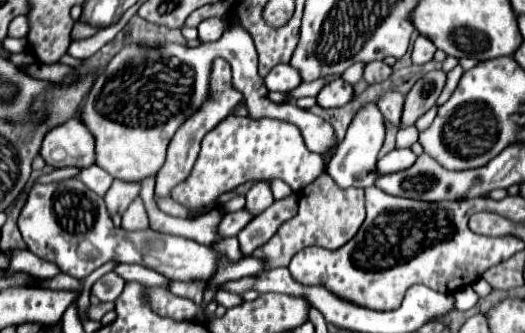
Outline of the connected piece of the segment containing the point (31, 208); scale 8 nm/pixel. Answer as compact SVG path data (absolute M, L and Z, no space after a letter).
M62 180L54 184L32 186L26 206L18 218L18 228L32 254L42 260L54 262L64 274L84 280L92 270L100 268L108 260L118 260L126 264L142 264L154 268L156 272L180 282L210 282L218 270L222 258L230 262L240 262L246 256L240 250L238 238L220 238L218 242L206 246L182 236L170 236L162 232L124 232L114 228L108 218L102 196L88 190L80 180Z

